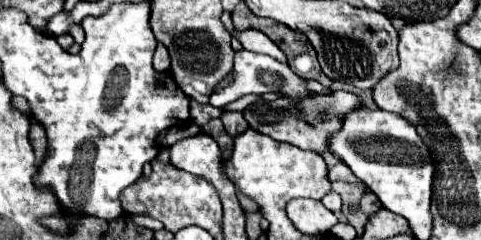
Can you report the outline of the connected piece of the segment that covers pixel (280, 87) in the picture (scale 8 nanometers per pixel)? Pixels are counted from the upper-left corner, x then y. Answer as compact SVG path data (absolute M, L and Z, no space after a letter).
M237 51L235 53L235 81L225 87L223 91L215 91L209 97L209 105L213 107L223 107L247 93L255 93L255 95L263 95L263 93L279 93L283 97L291 97L291 99L305 99L307 95L311 95L311 91L305 85L305 79L301 79L299 75L295 75L291 71L291 67L287 63L279 63L277 59L269 57L269 55L261 55L261 53L251 53L251 51Z

